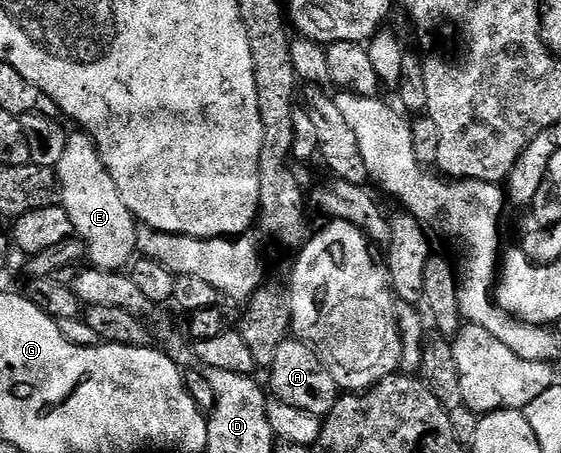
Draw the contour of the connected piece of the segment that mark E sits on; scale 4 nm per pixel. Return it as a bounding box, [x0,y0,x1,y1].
[57,132,139,271]

